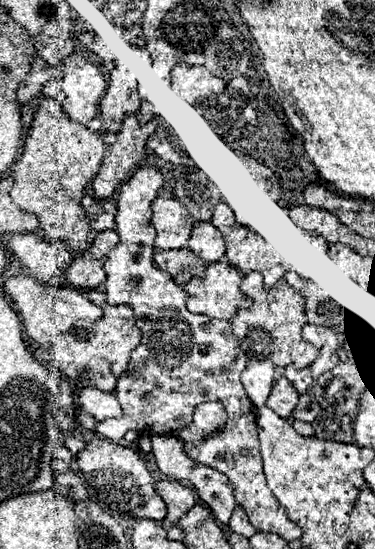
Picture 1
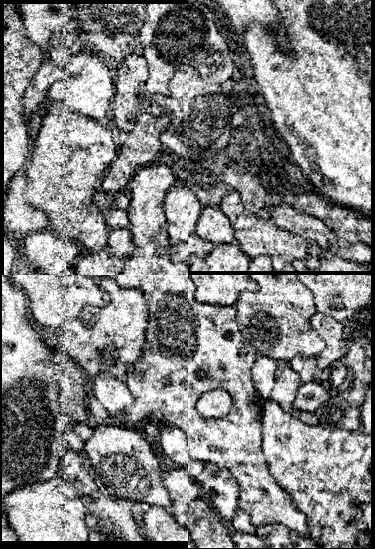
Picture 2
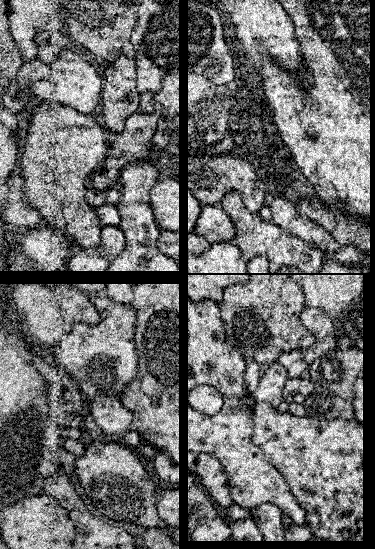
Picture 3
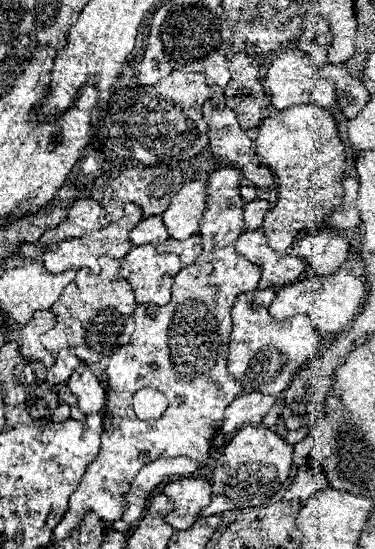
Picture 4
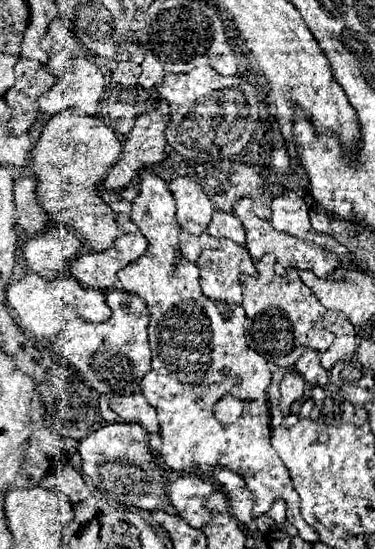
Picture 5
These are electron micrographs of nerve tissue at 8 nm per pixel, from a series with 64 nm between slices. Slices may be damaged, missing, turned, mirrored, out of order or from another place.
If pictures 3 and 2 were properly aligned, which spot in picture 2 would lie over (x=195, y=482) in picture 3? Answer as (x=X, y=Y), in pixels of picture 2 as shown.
(x=204, y=491)

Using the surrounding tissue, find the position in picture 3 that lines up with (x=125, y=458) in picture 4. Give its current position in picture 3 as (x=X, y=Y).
(x=234, y=448)

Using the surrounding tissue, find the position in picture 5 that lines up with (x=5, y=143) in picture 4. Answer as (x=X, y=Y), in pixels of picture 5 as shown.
(x=370, y=144)

